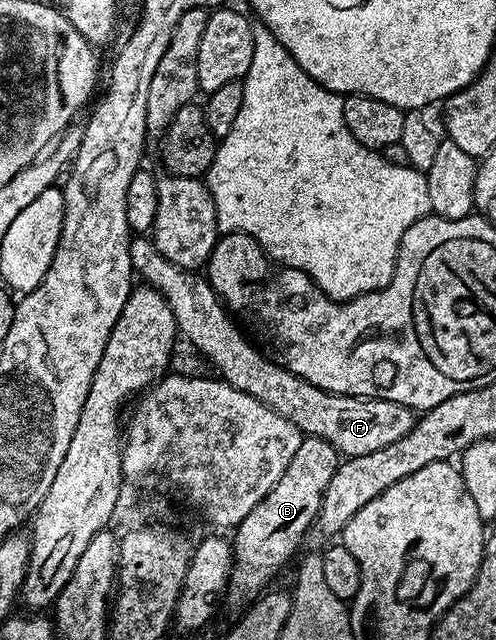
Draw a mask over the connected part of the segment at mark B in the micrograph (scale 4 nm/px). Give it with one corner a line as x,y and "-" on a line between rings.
304,436
301,440
301,448
297,448
296,454
293,455
293,460
289,460
289,468
285,468
285,472
281,472
281,480
277,480
277,484
273,484
273,488
269,488
269,492
259,501
257,508
253,508
253,512
249,512
249,516
245,516
245,520
241,520
239,526
234,527
233,534
233,557
231,559
231,575
227,577
227,589
225,591
225,602
228,602
236,612
242,611
244,608
250,606
268,587
267,582
271,581
275,573
290,560
295,554
295,549
303,542
303,537
306,536
307,530
309,531
315,525
315,518
319,514
319,509
321,508
321,500
325,496
325,488
329,488
329,480
333,480
333,472
337,472
341,461
341,455
339,451
333,448
333,444
329,444
325,440
320,438
312,438
310,436

